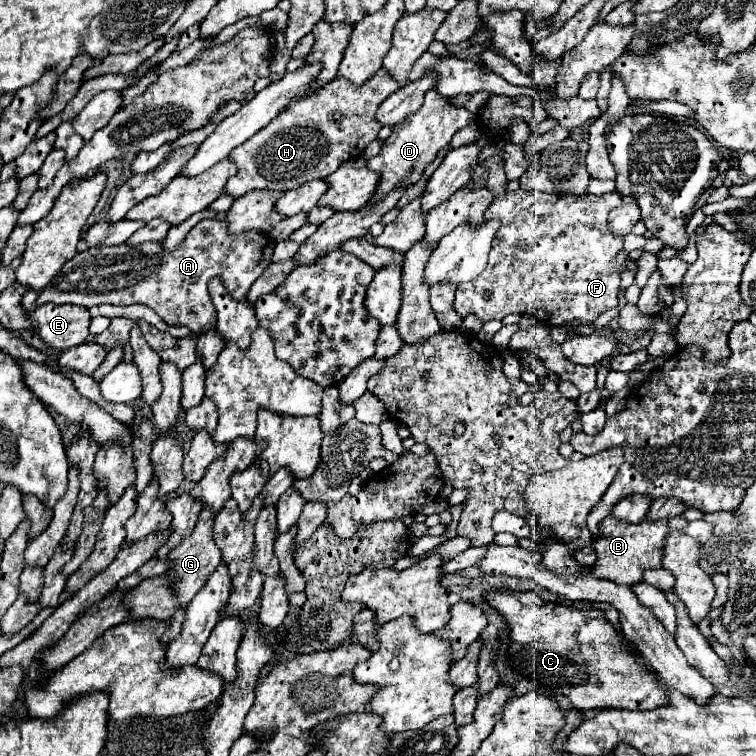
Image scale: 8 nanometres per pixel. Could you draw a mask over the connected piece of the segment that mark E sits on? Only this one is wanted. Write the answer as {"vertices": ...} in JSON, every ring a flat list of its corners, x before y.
{"vertices":[[42,305,30,315,32,331,48,349,66,351,88,339,90,313,76,305]]}

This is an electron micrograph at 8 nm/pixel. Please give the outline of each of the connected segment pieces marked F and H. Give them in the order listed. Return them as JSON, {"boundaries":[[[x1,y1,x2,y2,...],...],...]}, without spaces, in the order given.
{"boundaries":[[[510,191,492,201,484,213,484,221,500,221,500,229,492,241,490,261,486,269,470,283,458,285,454,309,460,317,476,315,480,321,504,319,508,313,532,313,546,325,566,325,574,319,594,323,596,317,618,305,620,275,616,273,614,259,622,249,622,241,608,231,608,213,622,203,618,193,606,195,556,195,556,193,528,193]],[[380,69,376,77,360,85,360,89,336,77,318,93,298,99,230,153,228,159,236,165,238,173,226,181,222,193,238,199,252,189,288,191,306,181,324,179,328,173,334,173,342,161,360,157,366,145,376,139,380,125,376,125,374,113,396,89,396,83]]]}

